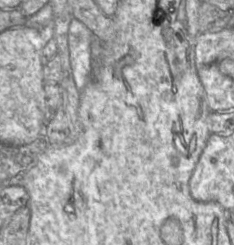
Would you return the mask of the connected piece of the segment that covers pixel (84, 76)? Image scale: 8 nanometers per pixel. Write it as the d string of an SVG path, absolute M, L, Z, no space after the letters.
M73 19L68 31L71 72L76 87L82 91L93 76L91 55L92 32L80 21Z

